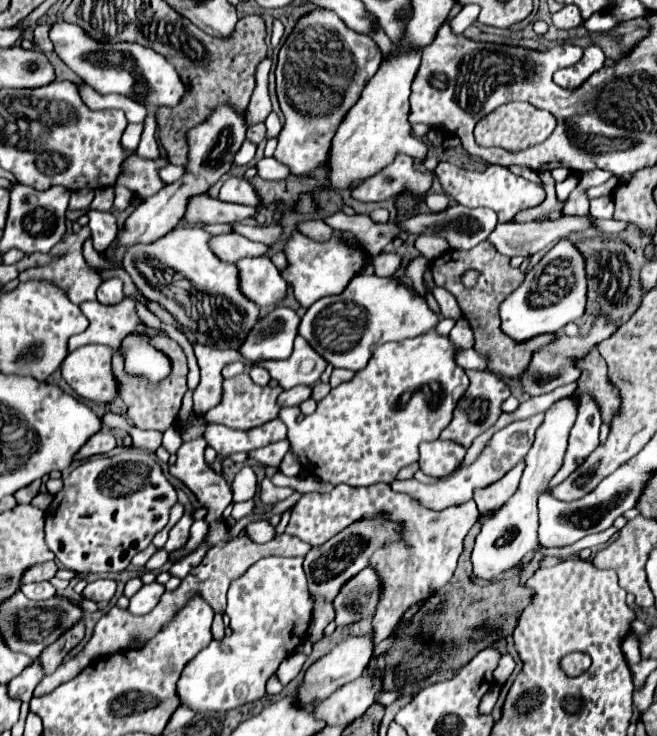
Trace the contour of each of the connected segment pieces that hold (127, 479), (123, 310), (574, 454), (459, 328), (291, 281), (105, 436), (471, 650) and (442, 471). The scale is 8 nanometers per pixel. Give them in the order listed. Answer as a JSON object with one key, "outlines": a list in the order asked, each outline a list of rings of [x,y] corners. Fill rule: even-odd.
{"outlines":[[[[126,450],[108,458],[92,458],[82,462],[64,480],[64,486],[54,494],[46,510],[44,540],[64,568],[80,574],[106,574],[122,572],[130,560],[144,550],[152,538],[168,524],[168,512],[176,504],[176,490],[162,474],[162,468],[148,452]]],[[[124,298],[114,306],[104,306],[100,302],[82,302],[80,310],[88,318],[90,326],[80,334],[70,336],[68,340],[70,352],[86,344],[104,344],[116,350],[128,334],[150,336],[150,338],[156,334],[154,328],[146,326],[138,318],[136,304],[130,298]]],[[[580,394],[578,418],[570,430],[564,466],[550,480],[550,486],[548,486],[550,490],[554,486],[558,486],[560,482],[564,482],[576,470],[576,466],[598,446],[600,424],[602,424],[602,418],[600,418],[600,408],[598,408],[596,400],[590,394]]],[[[460,318],[456,322],[456,326],[450,332],[450,338],[458,348],[472,348],[474,346],[474,334],[472,334],[472,328],[466,318]]],[[[294,232],[290,240],[284,244],[284,254],[286,254],[288,266],[280,274],[288,282],[288,286],[292,286],[294,298],[302,308],[312,306],[316,300],[324,296],[340,294],[348,286],[348,282],[356,274],[360,274],[368,264],[366,250],[358,244],[344,242],[340,238],[340,232],[334,232],[332,238],[326,242],[318,242],[304,236],[302,232]]],[[[98,432],[78,450],[74,460],[86,460],[98,454],[108,454],[114,448],[116,448],[116,438],[110,432]]],[[[480,522],[472,526],[472,530],[464,540],[464,552],[458,560],[458,568],[452,580],[446,586],[442,586],[438,592],[434,592],[426,604],[418,602],[410,606],[400,618],[400,624],[394,628],[394,634],[376,646],[372,658],[374,656],[380,656],[380,658],[372,660],[368,664],[368,670],[370,670],[370,676],[384,678],[384,690],[402,688],[404,694],[414,694],[416,690],[422,690],[432,682],[448,680],[456,674],[456,670],[460,670],[460,666],[470,662],[480,650],[488,648],[492,642],[498,642],[500,638],[506,638],[514,632],[518,616],[530,604],[534,590],[528,586],[510,586],[510,584],[488,584],[488,586],[472,584],[470,554],[478,532],[480,532]],[[418,610],[420,614],[416,614]],[[408,622],[412,624],[406,626]],[[400,626],[406,626],[406,628],[402,628],[398,634]]],[[[448,440],[422,442],[418,450],[420,450],[418,466],[426,476],[432,476],[432,478],[444,478],[452,474],[466,456],[464,446]]]]}

